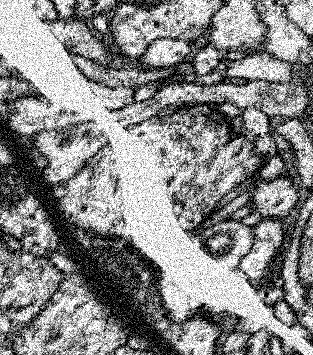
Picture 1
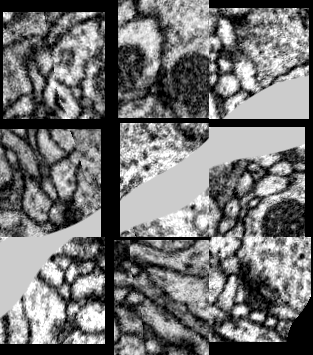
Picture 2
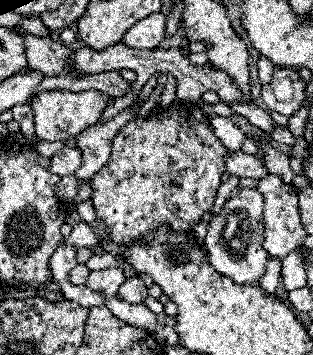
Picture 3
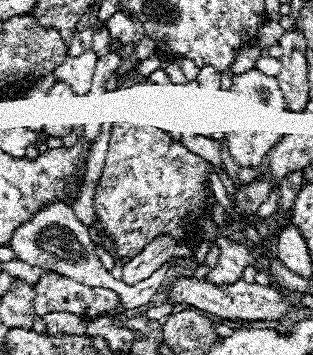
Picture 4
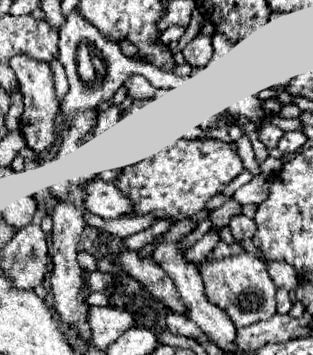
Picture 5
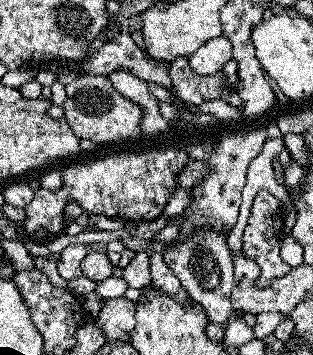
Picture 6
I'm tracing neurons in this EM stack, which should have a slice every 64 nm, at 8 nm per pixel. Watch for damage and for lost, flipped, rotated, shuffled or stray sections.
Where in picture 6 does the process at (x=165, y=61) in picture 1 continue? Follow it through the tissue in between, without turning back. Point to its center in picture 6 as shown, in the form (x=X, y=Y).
(x=211, y=58)

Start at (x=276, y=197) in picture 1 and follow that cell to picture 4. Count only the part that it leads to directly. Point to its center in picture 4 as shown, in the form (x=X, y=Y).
(x=145, y=263)

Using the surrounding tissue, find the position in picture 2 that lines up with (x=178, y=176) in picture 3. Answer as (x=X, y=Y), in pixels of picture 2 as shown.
(x=147, y=150)

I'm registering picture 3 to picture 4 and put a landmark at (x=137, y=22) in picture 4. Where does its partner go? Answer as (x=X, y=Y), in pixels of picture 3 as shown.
(x=44, y=250)

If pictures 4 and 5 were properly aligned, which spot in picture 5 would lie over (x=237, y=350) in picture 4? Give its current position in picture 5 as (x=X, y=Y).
(x=20, y=298)

